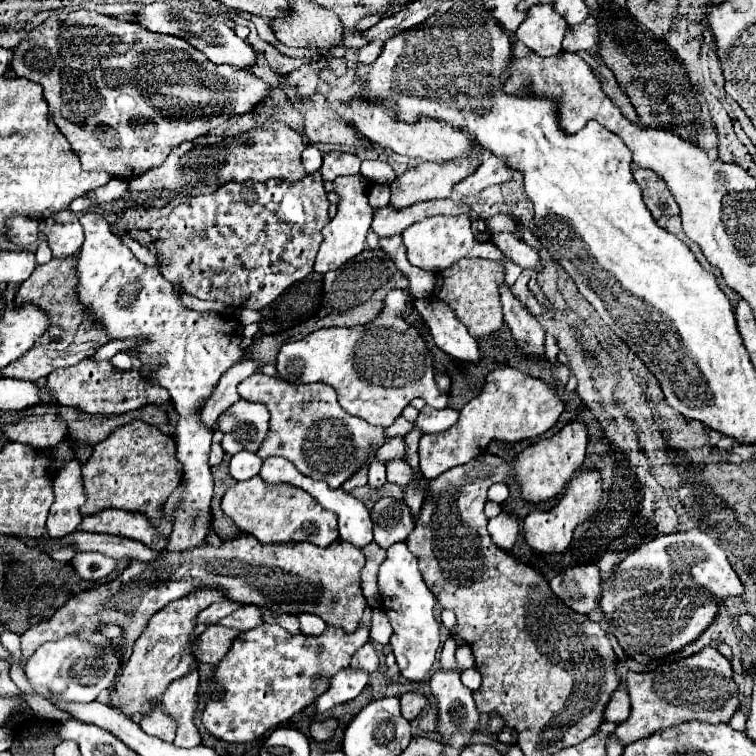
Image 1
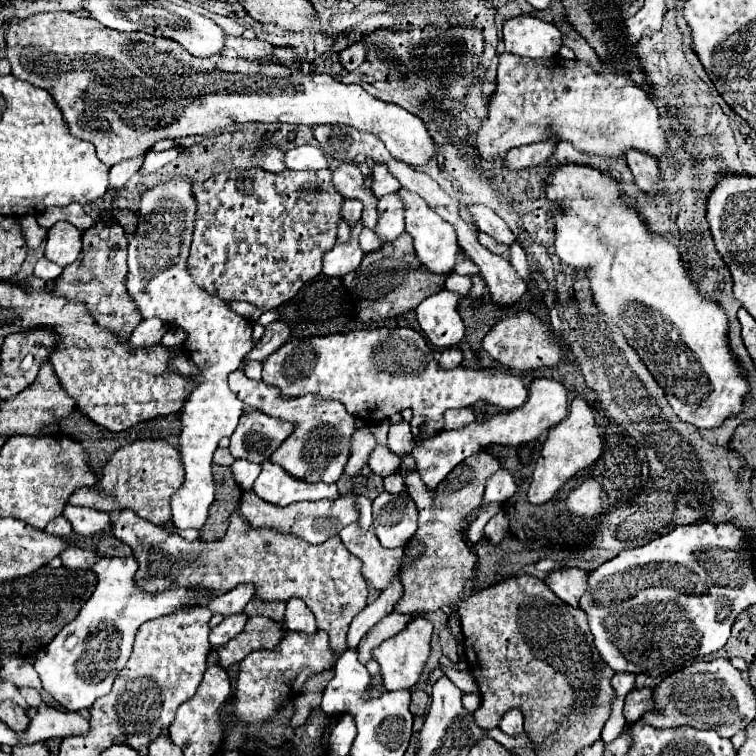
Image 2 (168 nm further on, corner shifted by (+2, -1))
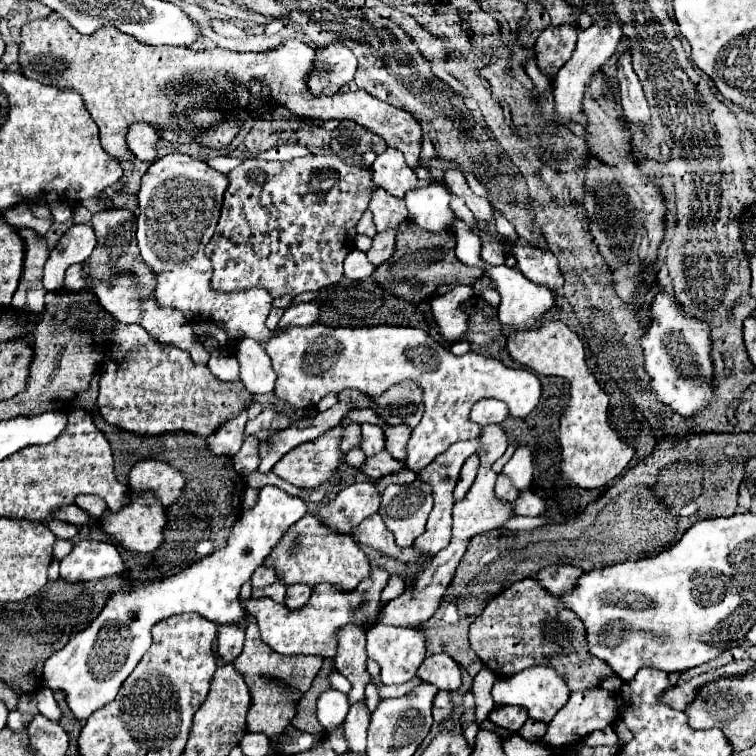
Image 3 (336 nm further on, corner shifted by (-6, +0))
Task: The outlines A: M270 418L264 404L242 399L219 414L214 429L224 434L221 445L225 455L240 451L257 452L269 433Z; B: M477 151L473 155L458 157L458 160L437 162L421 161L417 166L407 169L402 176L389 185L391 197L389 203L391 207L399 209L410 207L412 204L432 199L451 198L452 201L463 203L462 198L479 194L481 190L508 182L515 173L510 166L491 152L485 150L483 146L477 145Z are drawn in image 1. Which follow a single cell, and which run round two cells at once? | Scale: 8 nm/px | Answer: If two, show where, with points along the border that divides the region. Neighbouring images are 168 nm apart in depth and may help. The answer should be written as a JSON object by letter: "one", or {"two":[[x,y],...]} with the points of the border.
{"A":"one","B":{"two":[[491,155],[475,170],[461,179],[452,188],[449,197]]}}

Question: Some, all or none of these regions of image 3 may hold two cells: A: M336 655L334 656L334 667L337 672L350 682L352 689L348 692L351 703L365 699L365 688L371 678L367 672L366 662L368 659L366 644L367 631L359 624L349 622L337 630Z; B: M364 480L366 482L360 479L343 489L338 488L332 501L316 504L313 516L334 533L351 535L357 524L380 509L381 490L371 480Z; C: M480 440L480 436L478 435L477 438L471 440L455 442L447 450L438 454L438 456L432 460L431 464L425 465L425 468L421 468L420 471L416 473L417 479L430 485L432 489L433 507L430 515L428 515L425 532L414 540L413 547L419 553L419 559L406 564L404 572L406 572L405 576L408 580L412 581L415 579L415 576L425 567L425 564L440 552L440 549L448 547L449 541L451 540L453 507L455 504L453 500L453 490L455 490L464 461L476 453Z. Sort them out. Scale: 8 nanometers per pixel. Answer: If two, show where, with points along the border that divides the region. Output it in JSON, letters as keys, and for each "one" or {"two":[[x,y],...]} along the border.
{"A":"one","B":"one","C":"one"}

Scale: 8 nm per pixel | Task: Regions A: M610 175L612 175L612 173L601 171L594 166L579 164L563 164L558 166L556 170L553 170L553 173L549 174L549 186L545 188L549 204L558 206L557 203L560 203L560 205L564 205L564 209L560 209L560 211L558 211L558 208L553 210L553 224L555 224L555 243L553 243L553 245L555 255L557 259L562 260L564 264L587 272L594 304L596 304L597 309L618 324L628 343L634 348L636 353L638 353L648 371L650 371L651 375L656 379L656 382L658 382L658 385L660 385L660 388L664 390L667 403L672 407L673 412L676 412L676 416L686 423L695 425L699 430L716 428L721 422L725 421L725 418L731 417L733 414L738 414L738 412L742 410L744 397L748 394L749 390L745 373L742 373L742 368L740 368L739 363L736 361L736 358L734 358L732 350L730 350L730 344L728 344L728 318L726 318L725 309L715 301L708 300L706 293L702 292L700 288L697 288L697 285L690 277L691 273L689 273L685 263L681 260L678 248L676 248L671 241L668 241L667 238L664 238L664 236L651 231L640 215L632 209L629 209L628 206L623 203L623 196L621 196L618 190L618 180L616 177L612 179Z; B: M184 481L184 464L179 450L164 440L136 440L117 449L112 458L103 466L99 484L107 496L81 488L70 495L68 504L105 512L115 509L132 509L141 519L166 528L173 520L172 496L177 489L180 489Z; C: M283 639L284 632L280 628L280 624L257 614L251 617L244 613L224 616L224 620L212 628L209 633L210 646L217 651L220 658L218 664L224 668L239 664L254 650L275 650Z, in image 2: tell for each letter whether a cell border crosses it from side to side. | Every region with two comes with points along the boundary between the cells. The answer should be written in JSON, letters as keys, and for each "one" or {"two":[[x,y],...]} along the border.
{"A":"one","B":"one","C":{"two":[[248,617],[241,630],[224,644],[215,648]]}}

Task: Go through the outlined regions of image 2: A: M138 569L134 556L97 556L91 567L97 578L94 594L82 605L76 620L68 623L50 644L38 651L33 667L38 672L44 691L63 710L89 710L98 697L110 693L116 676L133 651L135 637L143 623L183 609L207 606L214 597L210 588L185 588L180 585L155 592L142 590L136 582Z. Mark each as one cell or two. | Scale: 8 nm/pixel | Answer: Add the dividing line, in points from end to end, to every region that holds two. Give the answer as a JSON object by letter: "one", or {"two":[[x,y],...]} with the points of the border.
{"A":"one"}

